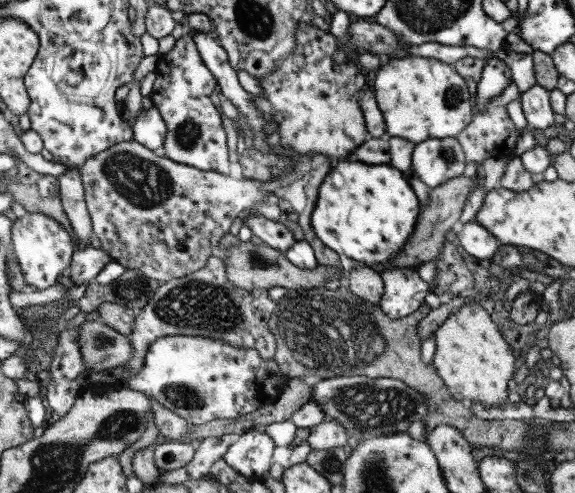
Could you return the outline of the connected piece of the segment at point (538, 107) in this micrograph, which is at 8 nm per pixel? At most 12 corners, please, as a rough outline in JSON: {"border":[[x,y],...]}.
{"border":[[537,84],[521,93],[527,127],[544,129],[554,117],[549,91]]}

